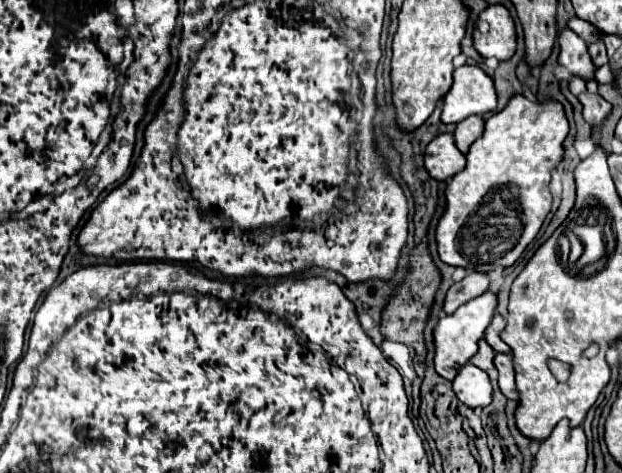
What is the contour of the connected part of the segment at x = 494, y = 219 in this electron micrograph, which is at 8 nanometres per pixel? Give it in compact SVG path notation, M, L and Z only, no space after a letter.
M513 96L509 104L485 120L485 132L471 144L467 152L467 166L455 174L445 188L445 212L439 218L435 238L439 258L449 266L461 266L475 272L493 272L495 268L513 266L529 242L537 236L547 214L551 212L553 196L549 192L551 170L561 162L563 140L569 124L559 102L533 102L525 96Z

